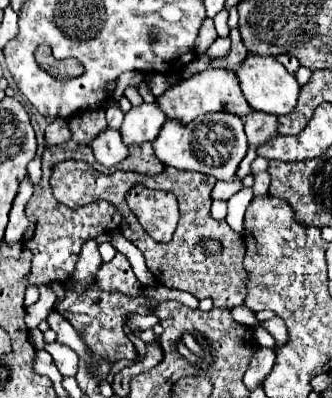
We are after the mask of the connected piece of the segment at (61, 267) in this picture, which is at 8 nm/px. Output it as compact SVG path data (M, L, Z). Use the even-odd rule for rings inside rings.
M73 140L65 142L65 144L57 144L57 146L45 146L45 152L43 152L43 176L41 176L33 196L25 204L25 216L29 220L29 226L27 226L25 234L23 234L23 242L33 252L33 264L31 264L31 274L29 274L27 286L41 286L41 284L49 284L49 282L55 282L55 280L67 280L75 270L75 264L79 260L79 250L81 250L83 242L87 238L97 238L103 232L115 232L119 228L119 224L121 224L121 212L113 204L107 204L105 200L97 200L97 202L91 202L87 206L81 206L81 208L73 210L73 208L67 208L67 206L59 204L53 198L49 178L51 178L53 166L59 164L59 162L65 162L65 160L90 162L92 168L104 174L113 174L118 170L141 172L141 174L159 174L165 168L155 158L153 146L149 142L143 144L143 146L131 146L131 156L125 158L121 164L111 168L106 168L97 163L89 146L79 146Z

